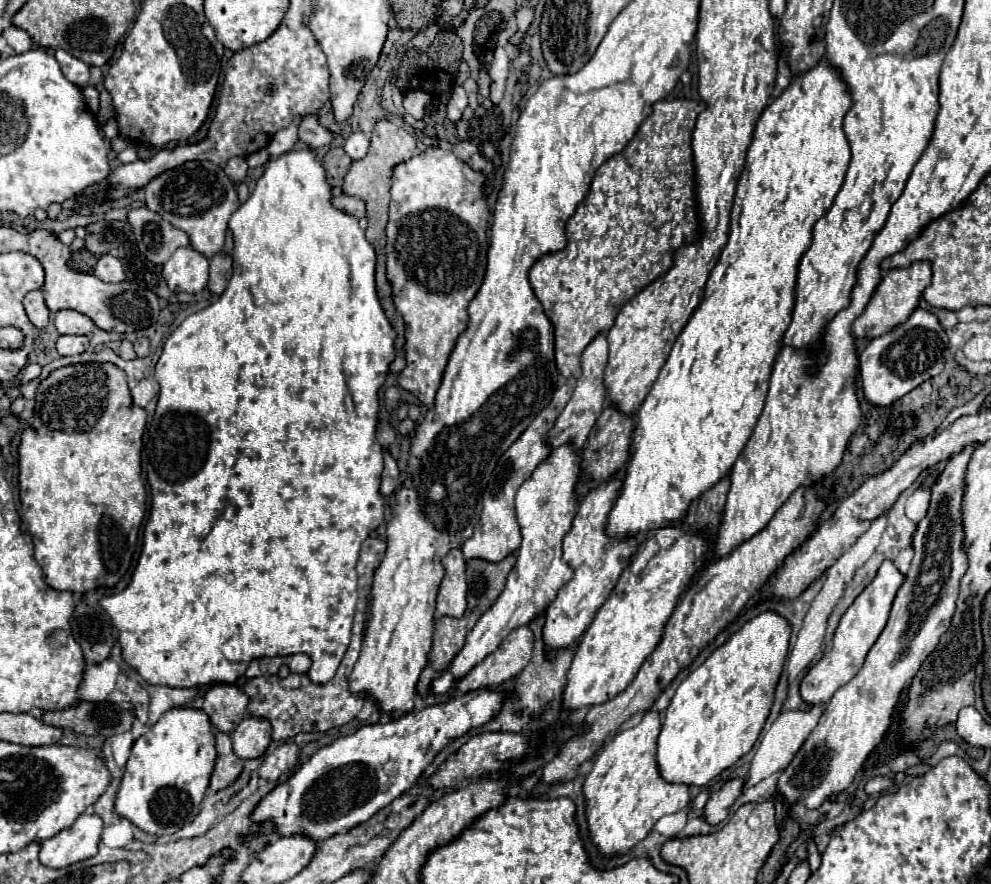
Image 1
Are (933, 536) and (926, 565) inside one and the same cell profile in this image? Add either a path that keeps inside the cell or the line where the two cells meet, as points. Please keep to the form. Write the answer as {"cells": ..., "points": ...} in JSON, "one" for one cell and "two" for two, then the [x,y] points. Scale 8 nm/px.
{"cells":"one","points":[[929,551]]}

